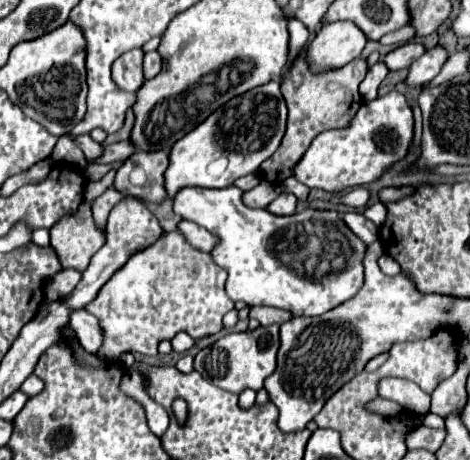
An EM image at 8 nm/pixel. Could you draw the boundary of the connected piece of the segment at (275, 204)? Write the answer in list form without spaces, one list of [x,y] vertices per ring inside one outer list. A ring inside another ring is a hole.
[[[280,193],[270,205],[268,211],[272,215],[294,215],[296,213],[296,197],[292,193]]]

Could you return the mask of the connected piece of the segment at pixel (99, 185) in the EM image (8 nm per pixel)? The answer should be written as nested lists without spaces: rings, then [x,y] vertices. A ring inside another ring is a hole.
[[[109,171],[101,180],[88,182],[84,189],[84,199],[93,202],[98,198],[106,189],[112,186],[116,171]]]

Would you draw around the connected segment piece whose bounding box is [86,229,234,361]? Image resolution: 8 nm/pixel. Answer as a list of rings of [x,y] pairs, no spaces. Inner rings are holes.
[[[178,229],[164,233],[148,249],[132,255],[128,263],[118,269],[112,279],[102,287],[98,297],[86,307],[86,311],[90,311],[106,331],[98,355],[106,361],[116,361],[126,351],[158,355],[158,343],[172,341],[174,335],[180,331],[186,331],[194,341],[220,333],[224,329],[222,317],[230,309],[234,309],[234,301],[224,291],[224,281],[226,271],[214,263],[210,253],[202,253],[200,249],[192,247]]]

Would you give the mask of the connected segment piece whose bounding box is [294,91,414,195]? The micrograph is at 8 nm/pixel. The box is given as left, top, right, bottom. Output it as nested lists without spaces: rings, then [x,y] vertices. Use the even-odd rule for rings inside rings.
[[[390,91],[384,97],[366,101],[350,127],[344,131],[324,131],[318,135],[306,155],[294,167],[294,177],[306,187],[324,189],[328,193],[342,193],[360,185],[378,181],[394,163],[406,157],[414,137],[414,117],[406,97],[398,91]]]

